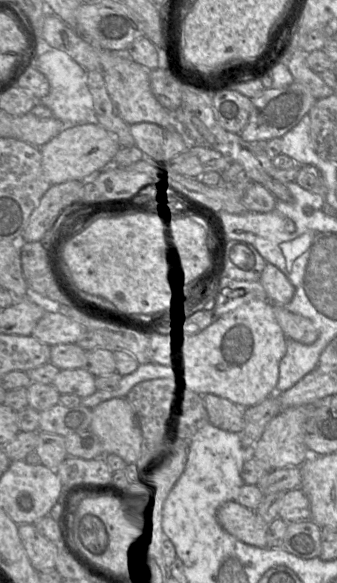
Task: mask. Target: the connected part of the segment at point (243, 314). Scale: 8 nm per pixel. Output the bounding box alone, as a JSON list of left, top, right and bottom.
[181,300,288,408]

